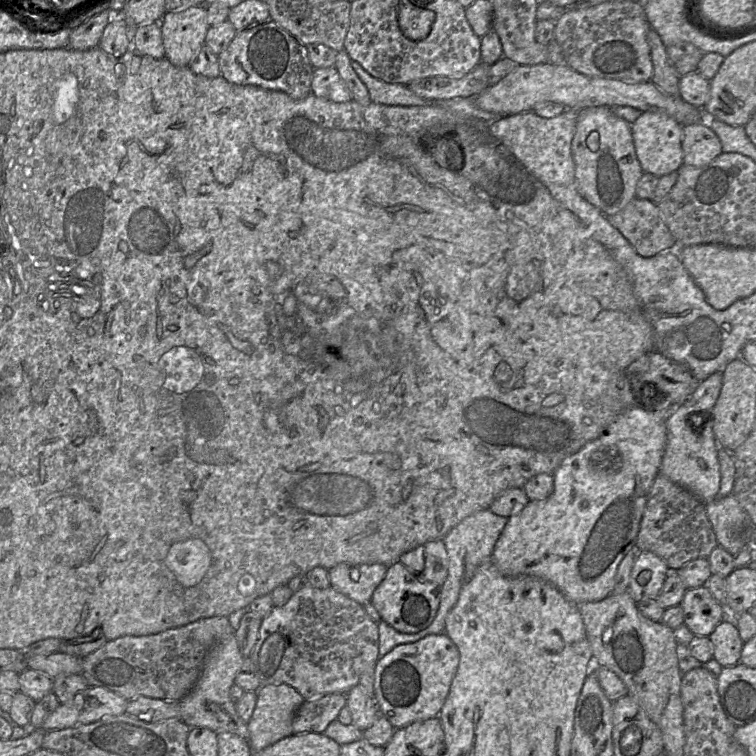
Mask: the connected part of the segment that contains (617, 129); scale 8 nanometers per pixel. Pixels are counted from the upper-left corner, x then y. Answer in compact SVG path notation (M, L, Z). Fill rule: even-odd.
M608 106L577 111L571 144L577 190L605 216L618 213L636 197L637 184L644 173L636 156L631 129L631 124L616 116Z

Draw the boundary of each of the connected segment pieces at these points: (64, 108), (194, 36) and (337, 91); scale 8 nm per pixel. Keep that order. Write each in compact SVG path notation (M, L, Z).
M65 74L54 82L52 111L57 123L64 123L73 116L78 101L78 80L73 74Z
M206 5L166 12L160 21L165 58L178 67L189 66L205 44L210 25Z
M335 67L314 69L311 93L336 103L345 103L352 99L349 89Z

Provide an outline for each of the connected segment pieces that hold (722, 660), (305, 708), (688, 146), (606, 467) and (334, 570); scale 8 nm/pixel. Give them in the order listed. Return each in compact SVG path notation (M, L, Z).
M722 620L709 635L713 648L713 659L721 666L735 666L740 663L743 641L738 629L725 620Z
M331 693L305 700L295 713L292 722L293 734L323 733L346 705L346 695Z
M707 122L683 126L683 166L702 168L722 154L722 145Z
M642 390L639 391L639 405L627 409L600 437L563 460L552 474L554 490L548 498L530 500L508 517L492 554L496 568L509 577L533 576L543 579L578 605L600 601L610 595L619 564L627 553L637 549L640 522L666 448L666 422L674 409L644 408L644 396Z
M339 563L328 570L330 586L364 605L371 600L373 591L384 578L387 567L380 563Z

